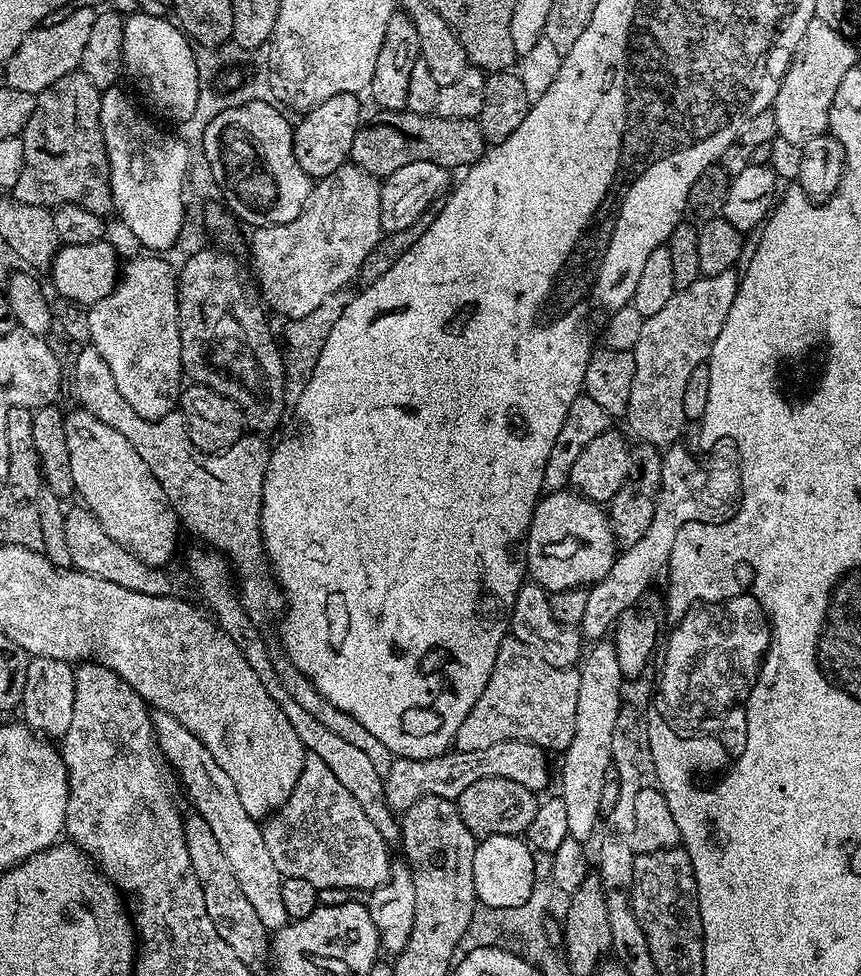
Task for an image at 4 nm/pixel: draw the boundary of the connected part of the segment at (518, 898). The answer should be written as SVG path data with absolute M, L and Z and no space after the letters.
M520 836L483 837L474 850L474 890L477 901L497 910L521 907L534 890L537 865L533 849Z

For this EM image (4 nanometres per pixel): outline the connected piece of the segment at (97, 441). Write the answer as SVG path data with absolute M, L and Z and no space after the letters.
M83 410L75 411L68 412L64 417L66 450L70 450L70 475L74 478L75 495L84 499L83 507L96 517L105 534L114 538L118 546L130 550L130 554L134 554L143 564L149 564L152 568L167 565L167 560L176 552L182 525L166 498L166 490L162 490L158 478L150 474L150 466L142 462L138 450L134 450L134 446L130 446L130 442L126 442L126 438L118 434L118 430L106 426L106 422L94 418L94 414Z

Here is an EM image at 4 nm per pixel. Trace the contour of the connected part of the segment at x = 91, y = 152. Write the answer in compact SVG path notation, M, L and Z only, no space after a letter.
M77 70L66 74L66 78L58 78L58 82L54 82L54 86L50 86L46 91L36 96L34 114L30 114L30 122L26 122L22 133L24 141L24 165L22 166L22 178L18 178L14 189L14 199L18 202L26 202L30 206L42 206L43 208L53 210L59 208L62 204L77 204L102 217L107 217L113 211L112 187L108 181L108 151L104 145L104 135L102 134L102 126L100 125L100 93L101 89L96 88L94 82L90 82L90 78L86 78L86 74L82 74Z

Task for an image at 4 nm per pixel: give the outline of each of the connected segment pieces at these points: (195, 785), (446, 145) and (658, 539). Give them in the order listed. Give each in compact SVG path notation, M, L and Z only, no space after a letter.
M152 712L152 725L156 731L156 742L160 745L160 755L170 765L171 771L180 775L188 796L192 799L195 815L206 818L206 826L214 838L218 838L218 846L222 854L230 861L230 870L234 870L234 879L242 894L254 906L262 926L269 930L283 928L289 923L284 903L282 903L282 877L278 866L270 859L270 850L266 847L264 829L242 806L238 799L238 790L234 790L234 781L218 766L218 762L206 750L206 746L193 732L186 730L178 718L165 712Z
M407 110L375 113L376 120L361 123L354 134L354 146L350 157L357 168L366 170L377 178L388 177L410 162L437 163L447 170L467 169L476 163L486 151L486 141L480 129L479 119L442 118L435 114L423 116Z
M669 447L663 453L660 493L656 499L654 518L650 520L646 534L638 542L634 542L634 546L623 549L617 555L614 566L610 574L606 574L606 578L602 578L587 589L589 597L586 612L578 627L585 641L603 641L621 614L641 603L639 600L643 598L644 591L655 582L656 575L659 572L661 575L667 569L668 559L674 550L674 537L677 536L678 530L682 530L682 526L686 526L686 522L717 523L716 513L710 509L724 503L725 489L717 473L705 467L693 449L692 453L690 449L680 447Z

